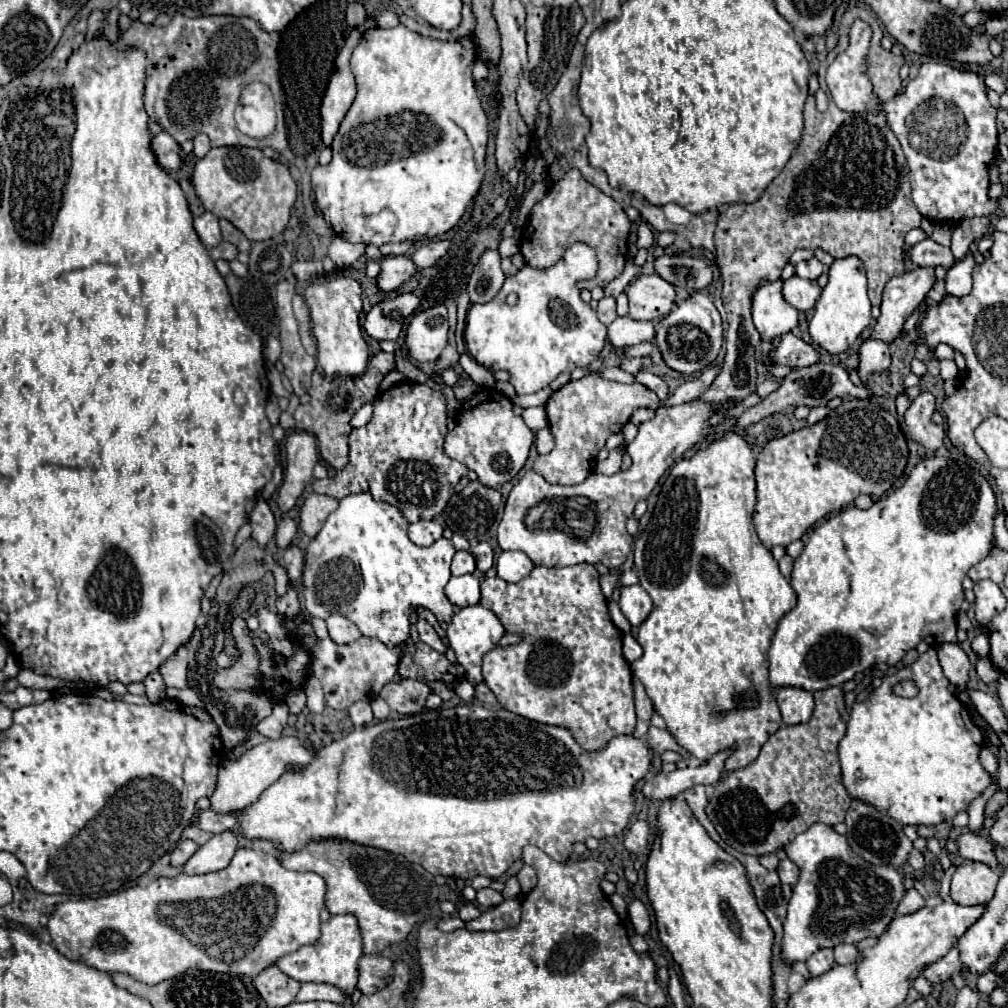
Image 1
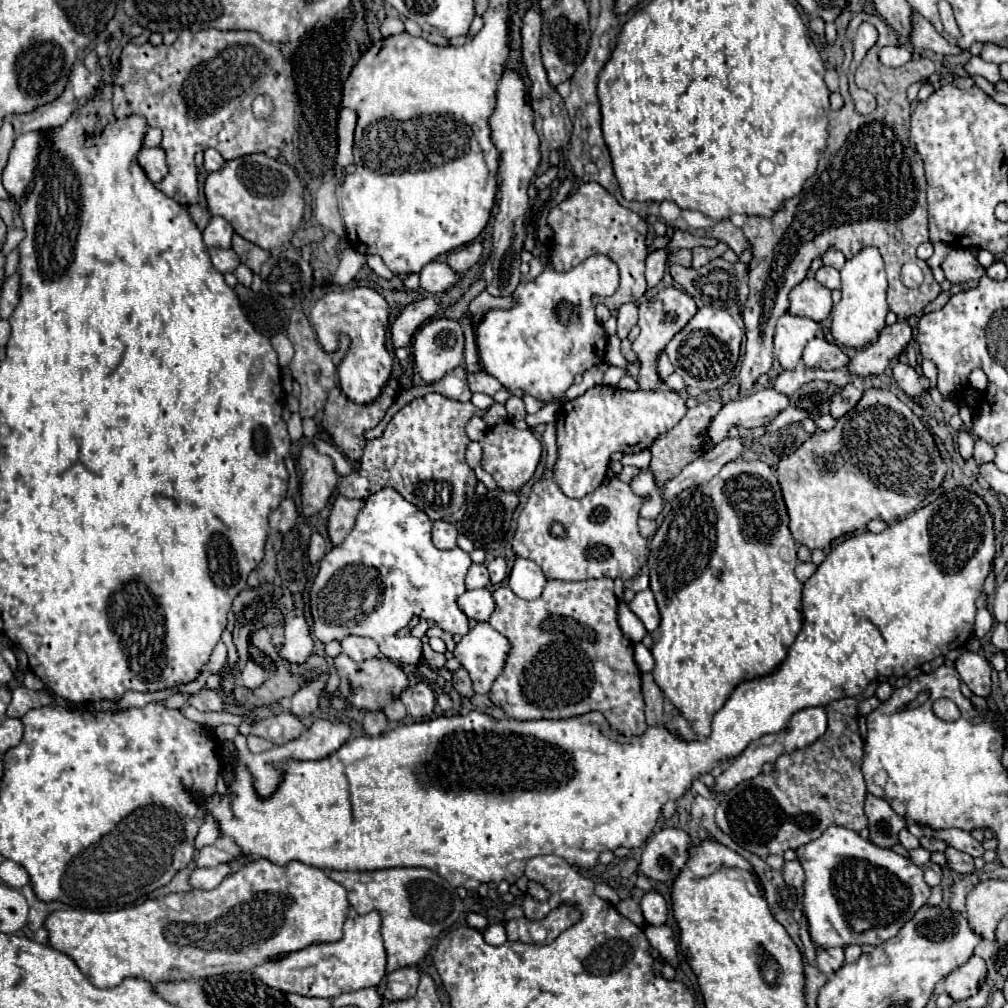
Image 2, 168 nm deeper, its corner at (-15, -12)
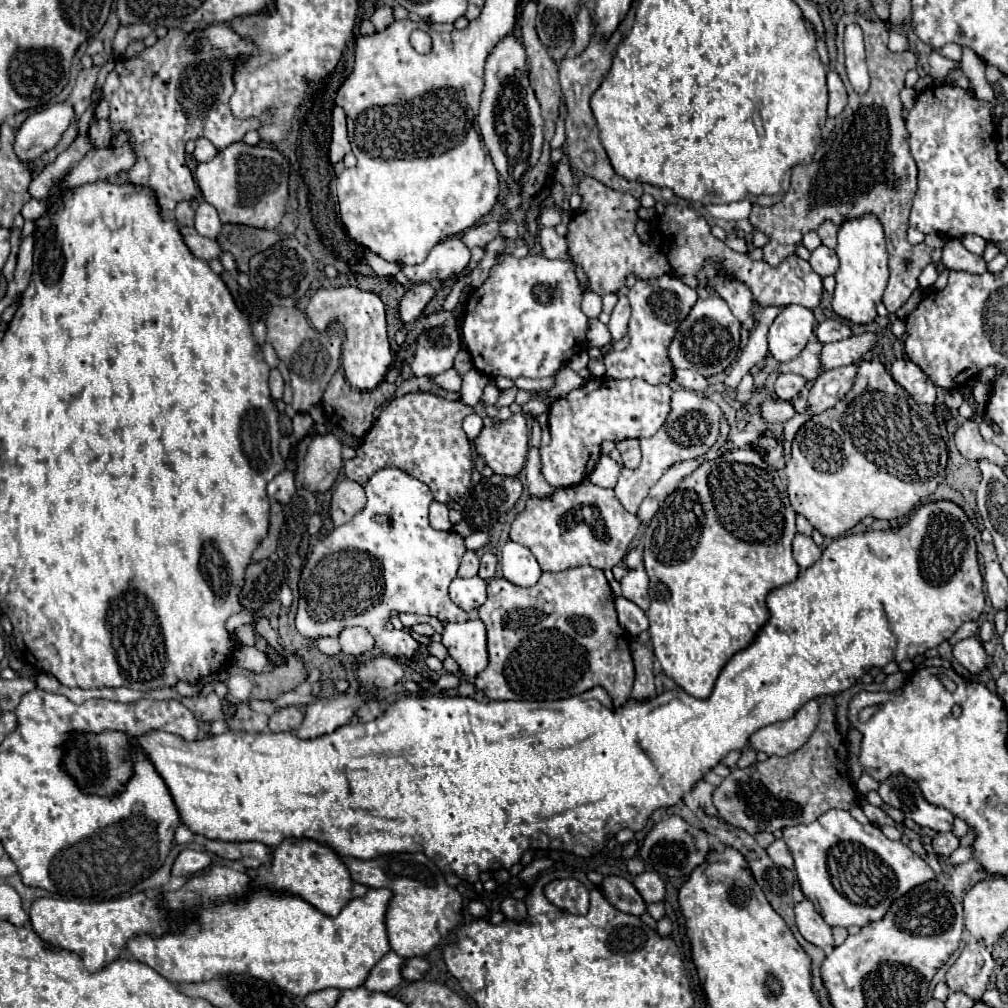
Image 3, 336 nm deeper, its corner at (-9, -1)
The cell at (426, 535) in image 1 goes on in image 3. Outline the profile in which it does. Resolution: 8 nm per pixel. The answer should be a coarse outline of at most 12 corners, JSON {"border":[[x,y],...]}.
{"border":[[440,501],[430,503],[430,525],[450,531],[448,507]]}

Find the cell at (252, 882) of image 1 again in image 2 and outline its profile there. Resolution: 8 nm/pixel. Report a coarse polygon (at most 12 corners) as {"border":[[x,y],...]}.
{"border":[[260,858],[210,892],[44,926],[94,986],[340,940],[346,890]]}

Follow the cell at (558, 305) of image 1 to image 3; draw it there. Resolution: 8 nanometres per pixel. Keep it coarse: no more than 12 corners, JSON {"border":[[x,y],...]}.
{"border":[[504,253],[462,341],[488,377],[548,377],[586,345],[562,259]]}

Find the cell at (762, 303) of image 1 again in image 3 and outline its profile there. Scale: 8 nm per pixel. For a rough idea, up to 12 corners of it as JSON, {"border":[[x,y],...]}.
{"border":[[788,305],[770,325],[768,349],[792,361],[810,341],[814,313]]}

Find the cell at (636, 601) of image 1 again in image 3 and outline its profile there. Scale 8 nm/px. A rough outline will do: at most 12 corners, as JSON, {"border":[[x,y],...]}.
{"border":[[630,569],[622,581],[622,595],[640,609],[650,607],[648,575]]}

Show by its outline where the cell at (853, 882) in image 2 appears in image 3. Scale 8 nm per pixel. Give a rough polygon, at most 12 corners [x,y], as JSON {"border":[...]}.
{"border":[[842,809],[786,827],[802,893],[832,927],[878,921],[936,877]]}

